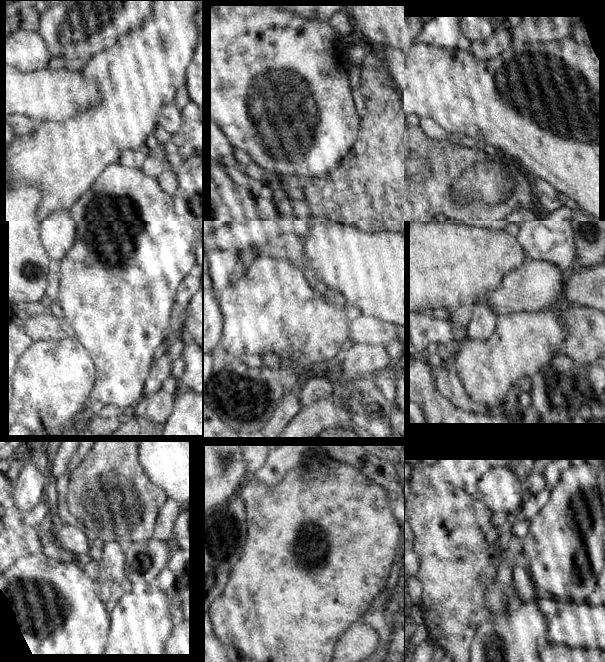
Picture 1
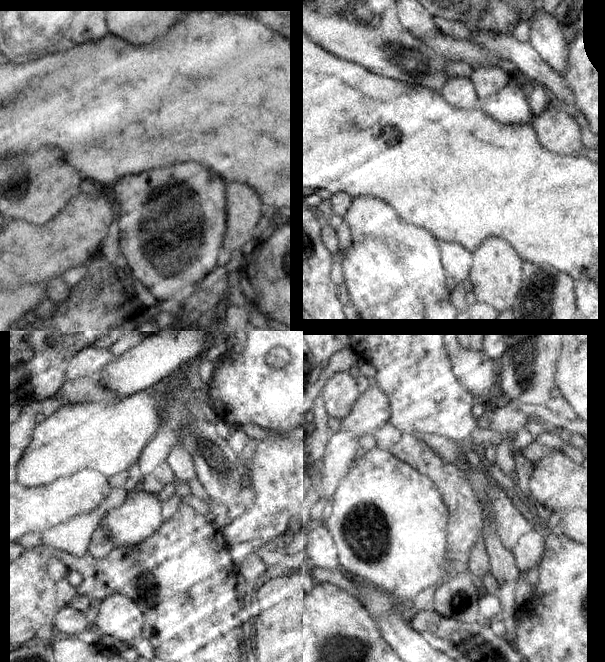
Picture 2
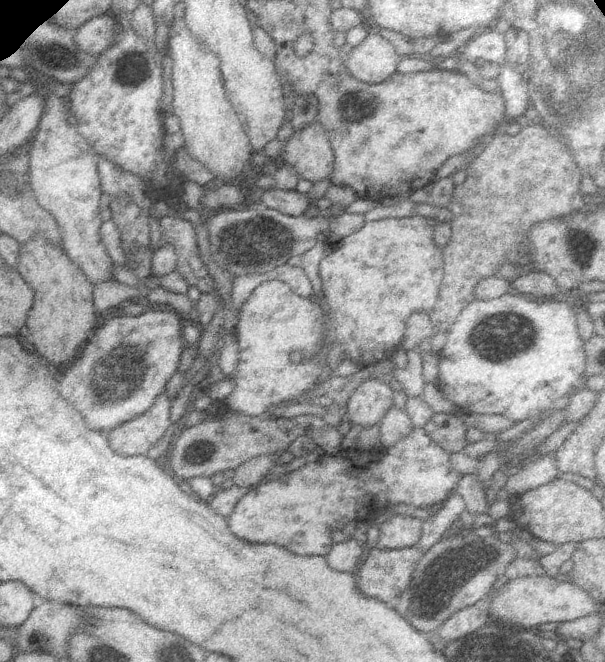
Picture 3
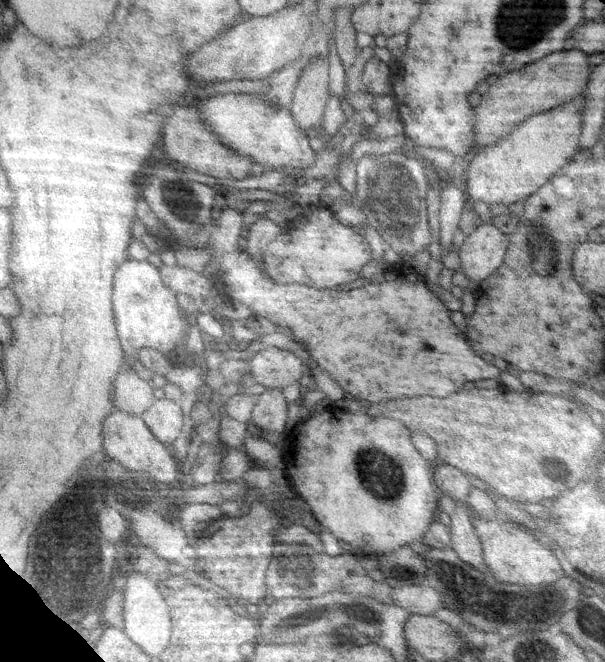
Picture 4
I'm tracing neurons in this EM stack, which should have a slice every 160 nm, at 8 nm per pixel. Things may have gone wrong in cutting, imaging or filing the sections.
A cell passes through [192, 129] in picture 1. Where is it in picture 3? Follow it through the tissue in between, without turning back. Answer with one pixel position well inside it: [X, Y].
[136, 436]

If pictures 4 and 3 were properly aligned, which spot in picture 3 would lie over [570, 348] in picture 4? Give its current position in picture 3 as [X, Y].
[430, 114]

